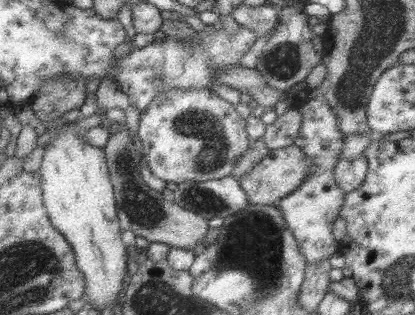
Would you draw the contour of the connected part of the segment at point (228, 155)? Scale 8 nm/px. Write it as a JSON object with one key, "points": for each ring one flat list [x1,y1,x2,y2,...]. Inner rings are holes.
{"points":[[172,88,161,92,160,97,152,102,150,110,142,115,138,134,143,141,145,159,158,180,180,185,189,181,205,182,225,178,231,175,240,156,250,148,250,138,246,134,247,120,236,112,234,105,214,93,212,90]]}

